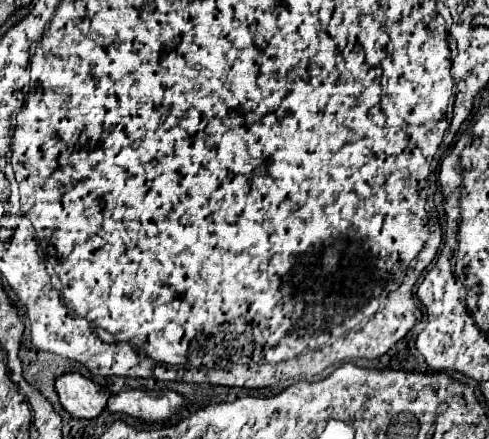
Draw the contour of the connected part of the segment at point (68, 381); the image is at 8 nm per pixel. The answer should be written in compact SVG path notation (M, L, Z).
M63 374L55 382L55 390L59 394L61 406L73 416L83 420L97 418L105 408L111 392L101 388L93 380L81 374Z

